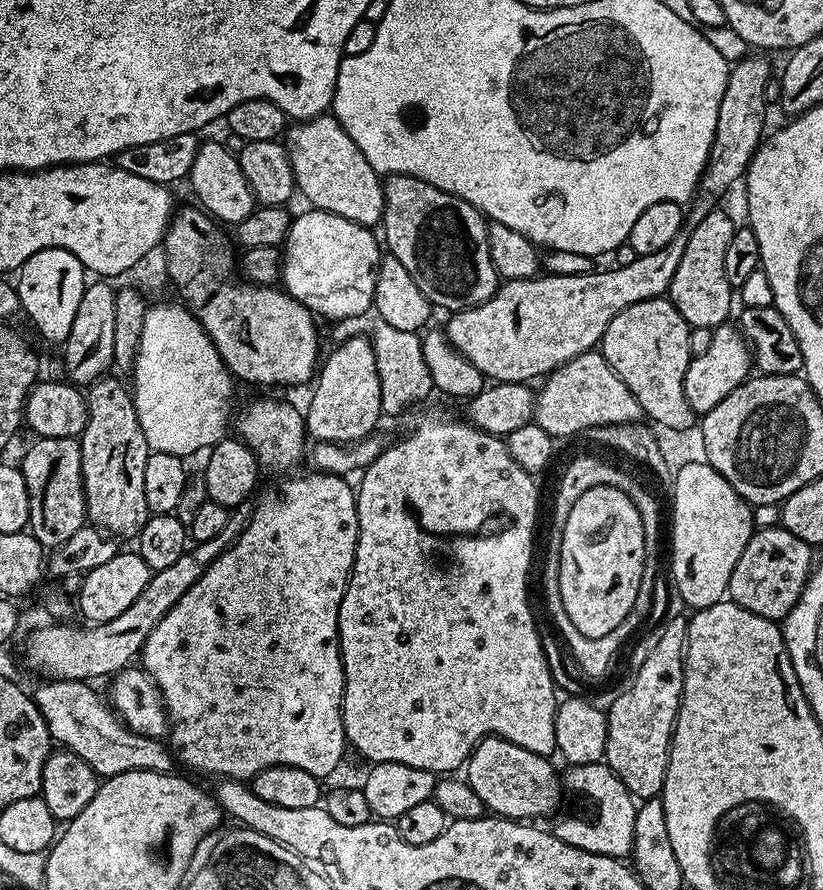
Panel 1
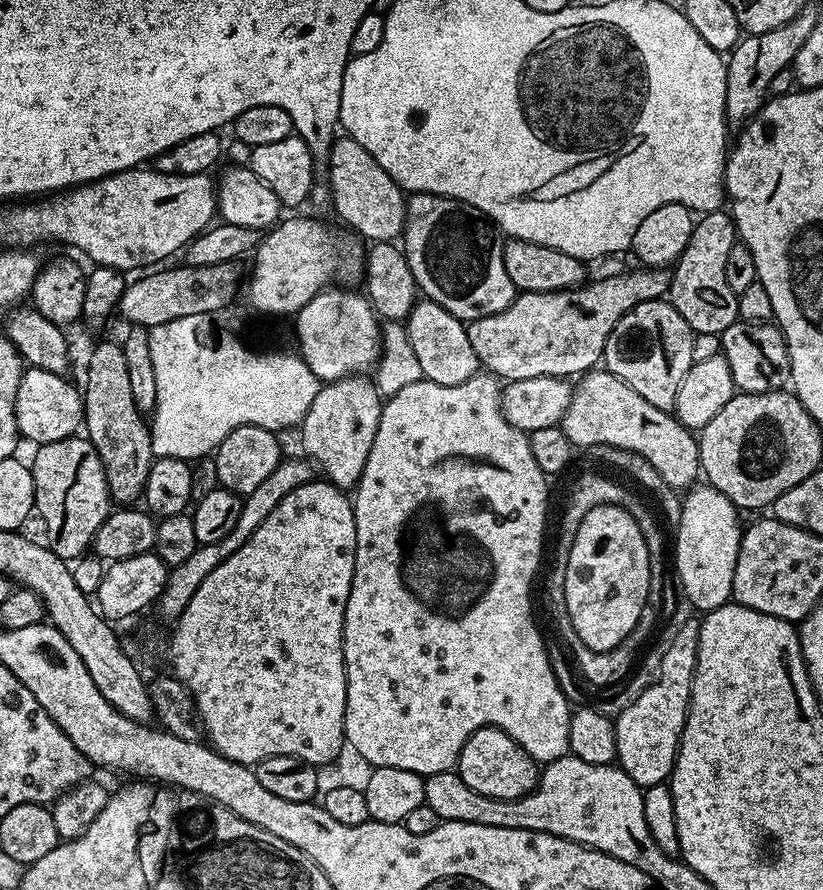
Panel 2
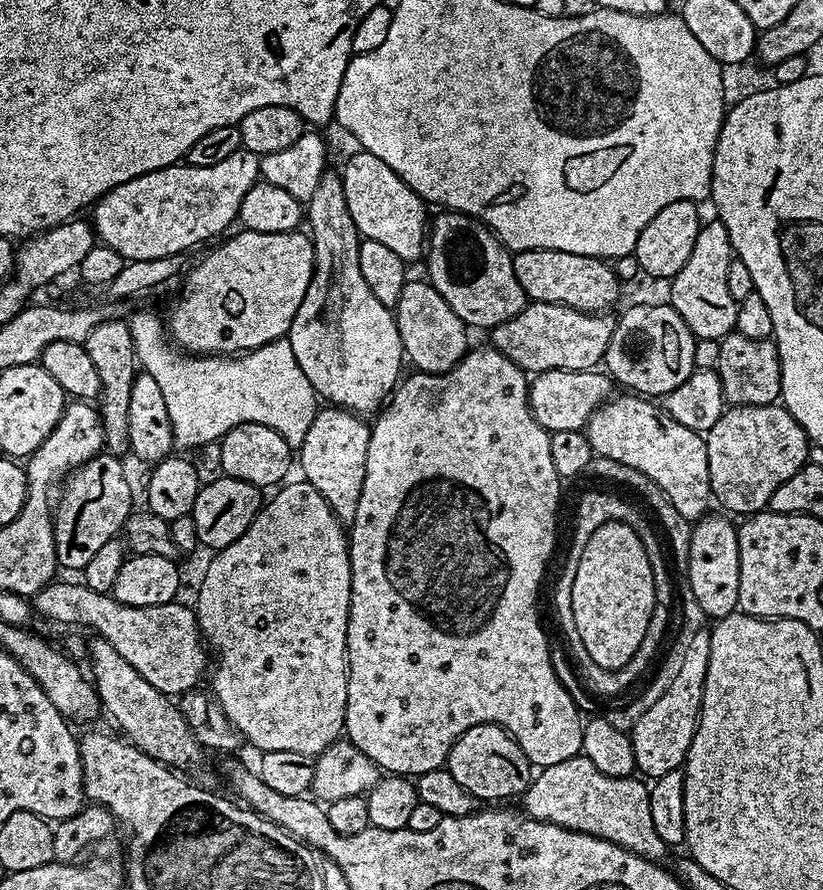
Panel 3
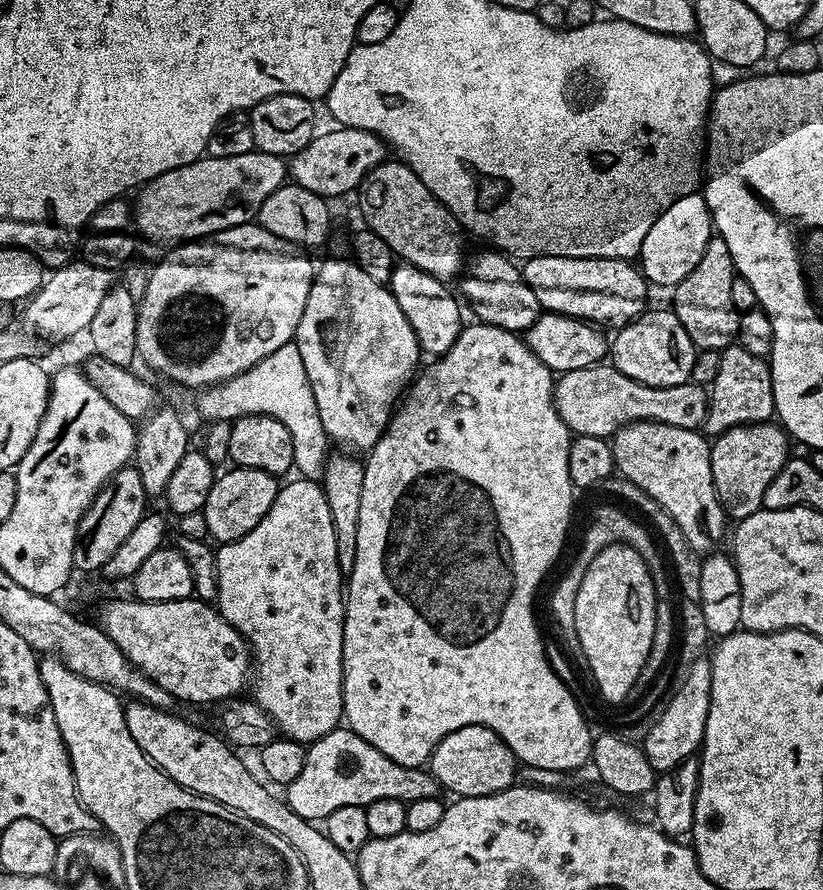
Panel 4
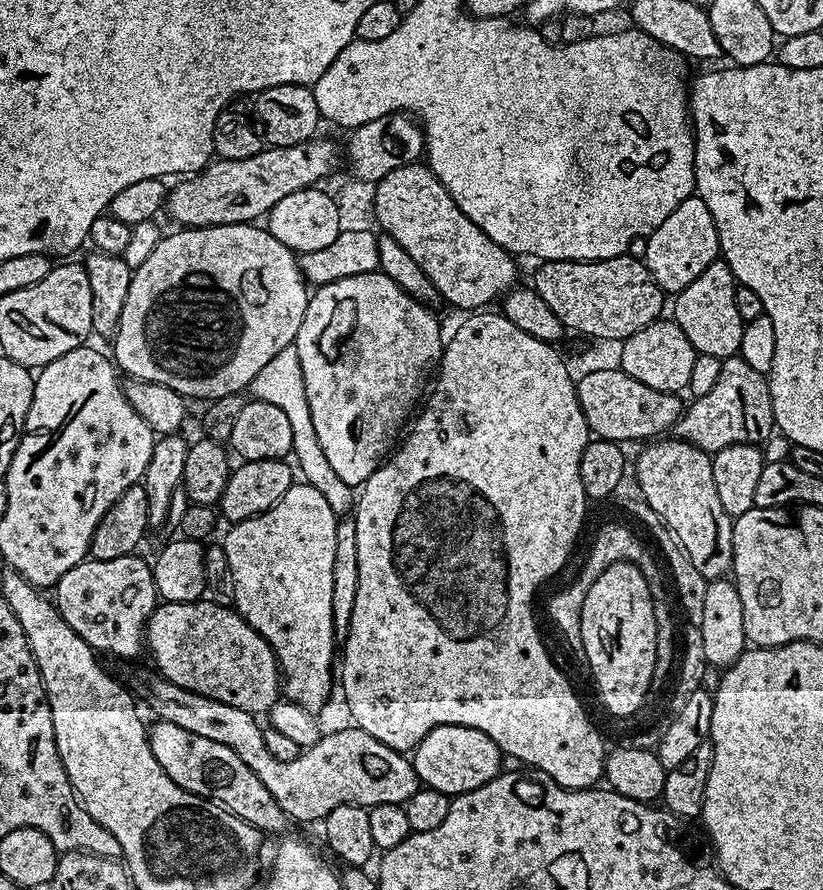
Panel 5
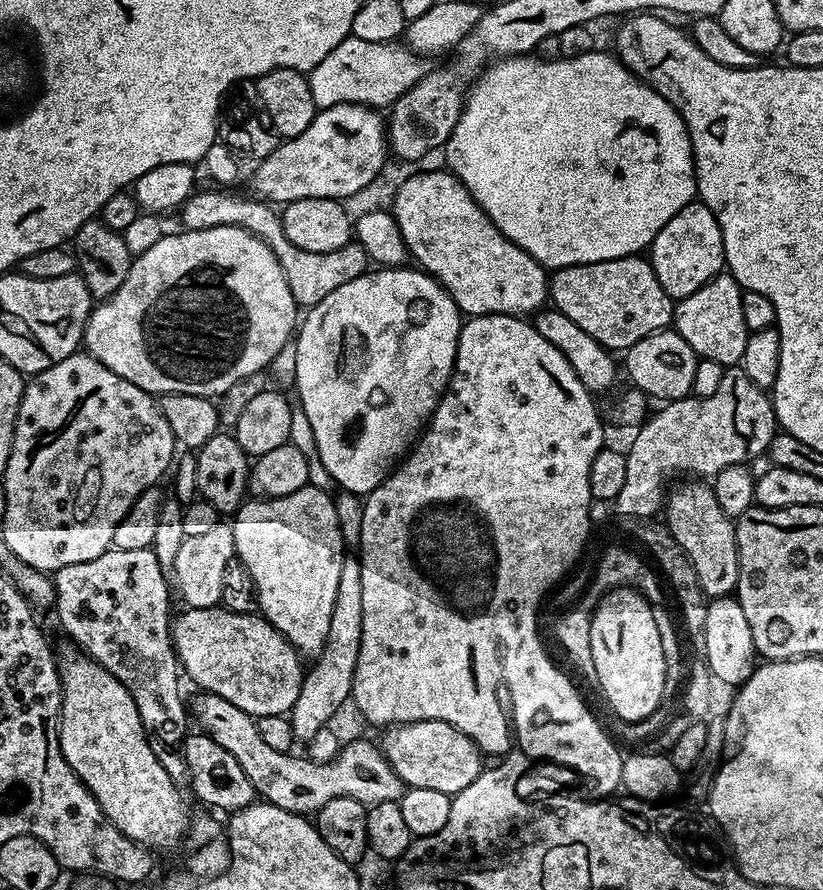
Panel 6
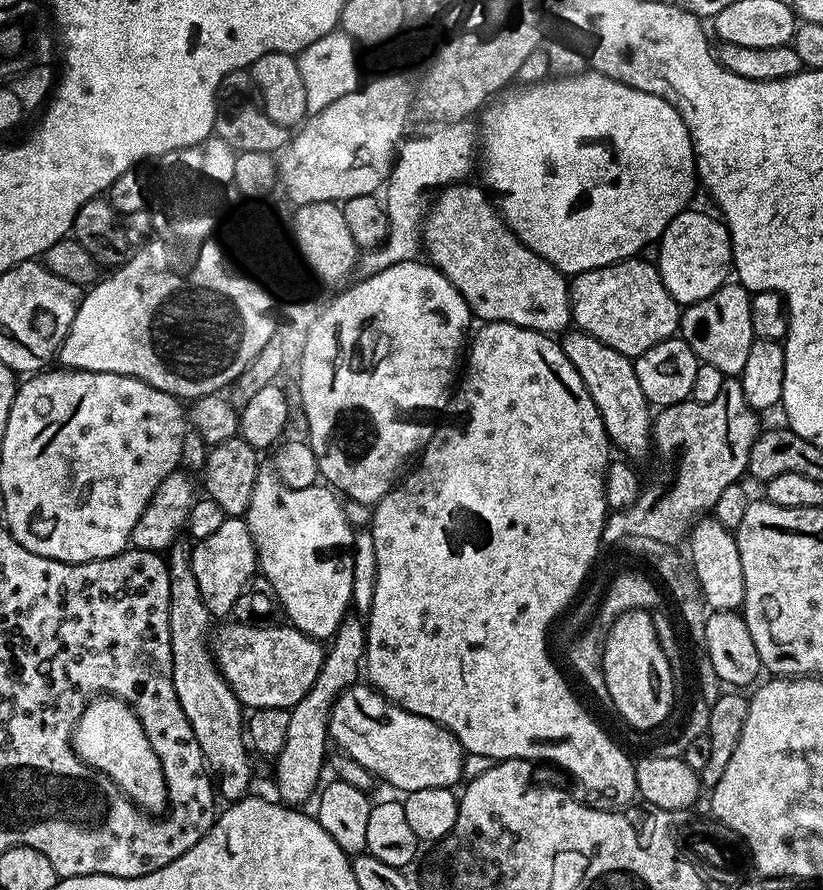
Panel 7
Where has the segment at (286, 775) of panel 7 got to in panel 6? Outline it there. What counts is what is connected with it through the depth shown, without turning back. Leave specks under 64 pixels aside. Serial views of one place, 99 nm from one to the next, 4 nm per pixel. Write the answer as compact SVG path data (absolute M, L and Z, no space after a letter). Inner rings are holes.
M355 555L341 559L342 570L338 574L338 594L334 608L330 610L330 630L324 635L320 653L311 661L304 673L302 690L298 690L298 702L290 713L292 729L297 741L307 742L318 730L333 723L336 711L349 703L354 686L354 670L358 666L358 650L362 646L362 566Z

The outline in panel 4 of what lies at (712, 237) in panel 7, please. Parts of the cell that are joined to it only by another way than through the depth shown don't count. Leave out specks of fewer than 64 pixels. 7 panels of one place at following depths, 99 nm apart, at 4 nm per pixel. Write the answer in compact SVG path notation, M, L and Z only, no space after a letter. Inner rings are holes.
M699 191L691 192L665 208L660 216L646 230L646 238L642 238L638 267L644 273L644 279L649 285L660 288L675 289L677 284L702 262L702 254L706 254L706 246L714 235L712 215L706 206L703 195Z

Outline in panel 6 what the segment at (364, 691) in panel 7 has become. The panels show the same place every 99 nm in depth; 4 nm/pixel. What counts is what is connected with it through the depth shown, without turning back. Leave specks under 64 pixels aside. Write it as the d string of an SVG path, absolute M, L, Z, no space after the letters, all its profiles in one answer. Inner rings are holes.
M410 722L389 727L385 732L388 733L378 740L378 747L408 788L442 790L442 794L453 797L466 790L482 770L480 748L469 736L446 722Z

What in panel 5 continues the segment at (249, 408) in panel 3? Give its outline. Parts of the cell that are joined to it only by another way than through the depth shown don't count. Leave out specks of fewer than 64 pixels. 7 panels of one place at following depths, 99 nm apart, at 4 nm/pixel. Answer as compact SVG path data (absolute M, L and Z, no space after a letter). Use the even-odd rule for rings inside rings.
M296 347L278 350L278 354L270 358L270 362L262 366L262 370L258 370L250 385L250 396L251 399L271 402L273 406L286 410L290 430L294 430L292 447L297 460L295 463L298 468L300 463L300 468L304 471L303 483L309 484L318 494L322 494L333 514L351 513L354 508L354 488L351 484L340 483L338 474L334 474L325 452L322 451L322 445L318 442L318 434L314 431L314 418L310 418L310 402L306 402L306 382L302 378L302 362L298 362Z

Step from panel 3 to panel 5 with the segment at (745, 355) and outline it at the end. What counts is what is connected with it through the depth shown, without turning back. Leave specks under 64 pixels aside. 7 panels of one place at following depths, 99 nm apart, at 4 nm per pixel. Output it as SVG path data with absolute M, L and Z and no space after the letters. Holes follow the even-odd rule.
M738 354L723 357L718 383L710 394L702 394L691 402L676 424L675 435L709 454L735 444L763 445L763 440L770 439L776 428L768 376L753 370Z

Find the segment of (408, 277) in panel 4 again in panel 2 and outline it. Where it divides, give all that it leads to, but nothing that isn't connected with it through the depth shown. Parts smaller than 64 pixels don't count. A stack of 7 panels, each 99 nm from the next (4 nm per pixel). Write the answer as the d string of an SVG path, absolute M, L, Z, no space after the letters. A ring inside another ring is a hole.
M427 298L417 299L408 315L406 329L423 379L438 382L438 386L458 386L481 371L482 365L474 354L474 346L470 346L465 321L438 306L438 302Z

